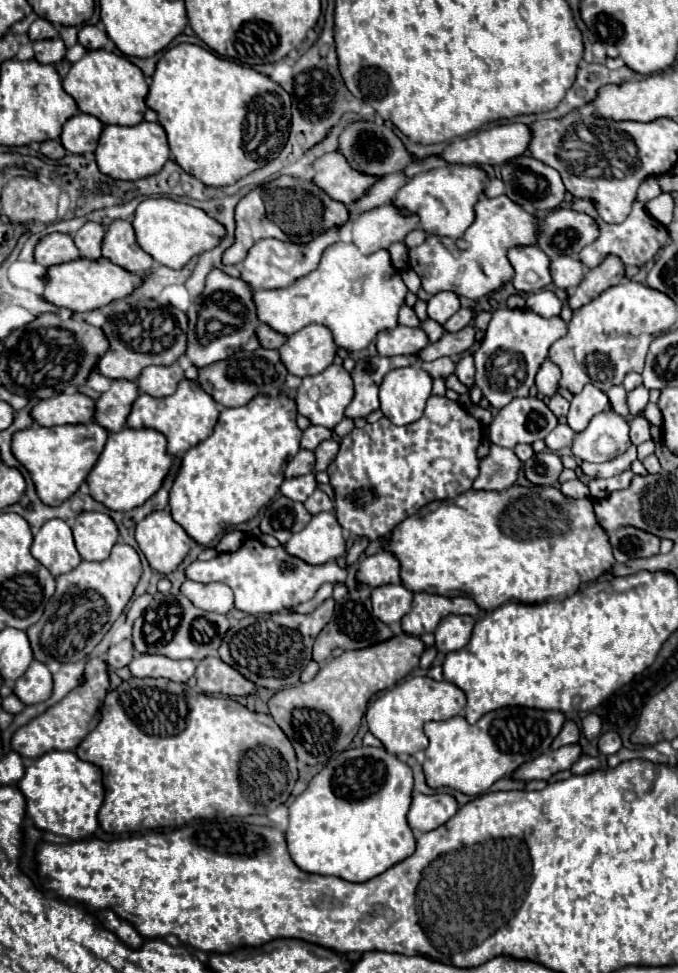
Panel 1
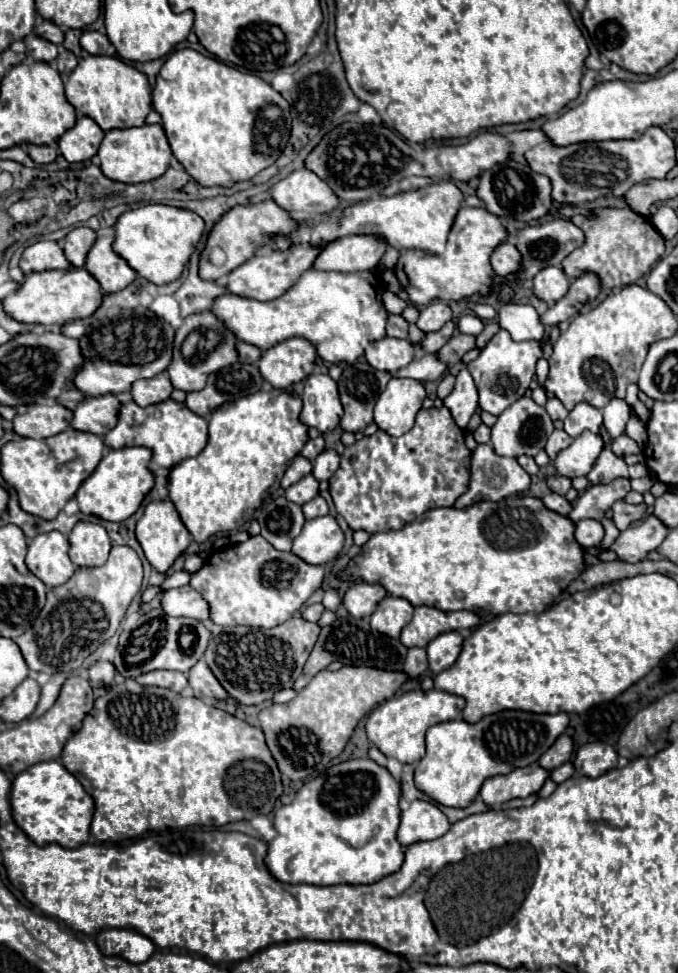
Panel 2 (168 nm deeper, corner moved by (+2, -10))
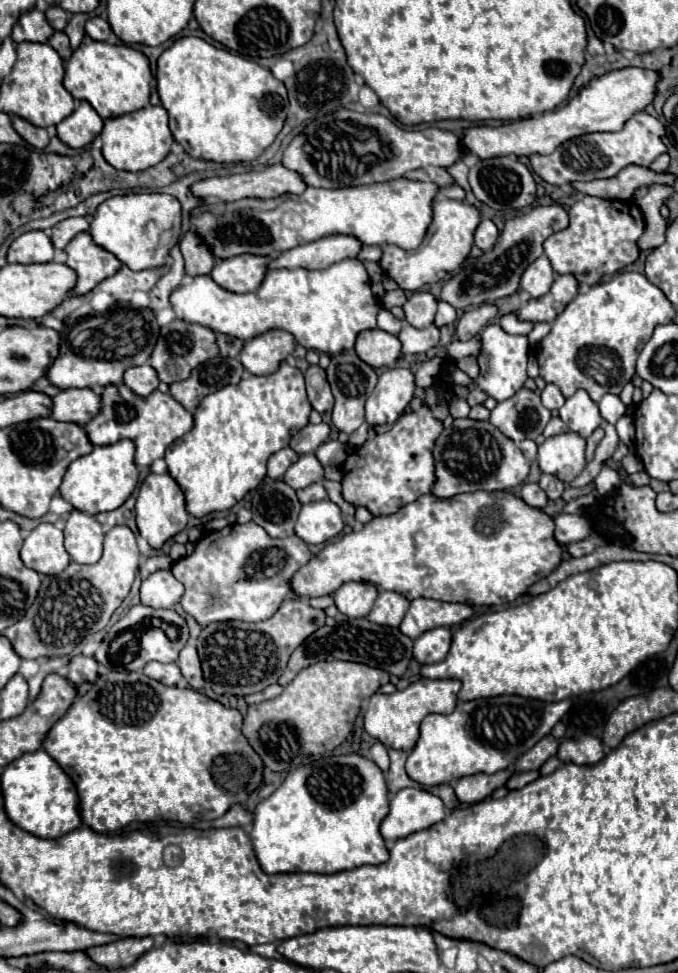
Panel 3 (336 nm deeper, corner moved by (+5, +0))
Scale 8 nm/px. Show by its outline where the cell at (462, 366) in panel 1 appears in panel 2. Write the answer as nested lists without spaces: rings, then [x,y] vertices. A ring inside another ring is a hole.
[[[463,367],[457,375],[457,383],[453,387],[453,391],[443,399],[443,405],[451,411],[455,423],[465,429],[471,415],[477,409],[477,389],[473,383],[471,373],[467,371],[467,367]]]

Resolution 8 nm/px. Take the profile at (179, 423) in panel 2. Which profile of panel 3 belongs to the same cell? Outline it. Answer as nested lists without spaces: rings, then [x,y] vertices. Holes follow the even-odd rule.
[[[124,383],[104,387],[100,395],[100,411],[92,421],[84,425],[88,439],[92,445],[112,445],[120,439],[130,439],[136,445],[134,463],[148,467],[152,461],[164,457],[166,447],[172,445],[176,439],[186,435],[194,425],[194,417],[170,395],[160,393],[158,389],[152,391],[148,397],[138,397],[128,389]]]

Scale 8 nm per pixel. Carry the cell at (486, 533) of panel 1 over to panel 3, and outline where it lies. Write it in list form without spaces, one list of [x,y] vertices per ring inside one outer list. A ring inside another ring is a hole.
[[[476,491],[476,493],[460,493],[450,499],[440,499],[440,497],[434,497],[428,493],[424,497],[418,497],[414,503],[400,507],[392,515],[374,517],[360,531],[350,531],[350,533],[342,535],[338,541],[326,543],[326,547],[316,557],[312,557],[312,561],[308,561],[308,565],[302,565],[294,573],[290,587],[292,587],[294,597],[312,599],[312,597],[322,597],[322,595],[332,595],[336,589],[340,589],[348,581],[364,581],[364,583],[376,585],[380,591],[396,591],[396,593],[404,595],[408,601],[414,601],[416,597],[428,597],[428,599],[458,601],[458,603],[468,603],[468,605],[508,605],[508,603],[514,603],[514,599],[522,597],[532,583],[548,577],[548,573],[552,573],[560,565],[560,559],[562,559],[562,547],[554,539],[554,521],[544,511],[524,505],[524,501],[520,501],[520,497],[506,493],[506,491],[492,491],[492,493]]]

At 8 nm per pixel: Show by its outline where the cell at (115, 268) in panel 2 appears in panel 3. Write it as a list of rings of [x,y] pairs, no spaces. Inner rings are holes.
[[[90,233],[76,235],[64,247],[64,253],[64,265],[76,271],[76,285],[72,287],[70,295],[84,295],[92,291],[100,281],[114,275],[122,265],[112,253],[94,245]]]

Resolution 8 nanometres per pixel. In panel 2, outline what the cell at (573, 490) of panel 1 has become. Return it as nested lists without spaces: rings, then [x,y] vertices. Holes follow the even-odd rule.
[[[549,493],[549,495],[543,497],[541,501],[545,503],[547,509],[551,509],[551,511],[555,511],[555,513],[561,513],[561,515],[567,515],[567,513],[573,509],[573,505],[567,501],[567,497],[555,495],[555,493]]]

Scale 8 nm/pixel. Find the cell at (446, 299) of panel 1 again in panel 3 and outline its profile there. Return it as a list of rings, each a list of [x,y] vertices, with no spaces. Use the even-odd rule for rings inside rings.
[[[420,291],[412,293],[406,299],[406,303],[402,305],[406,323],[410,323],[416,329],[422,329],[422,327],[432,325],[434,315],[436,315],[436,305],[438,305],[438,299],[434,295],[420,293]]]

